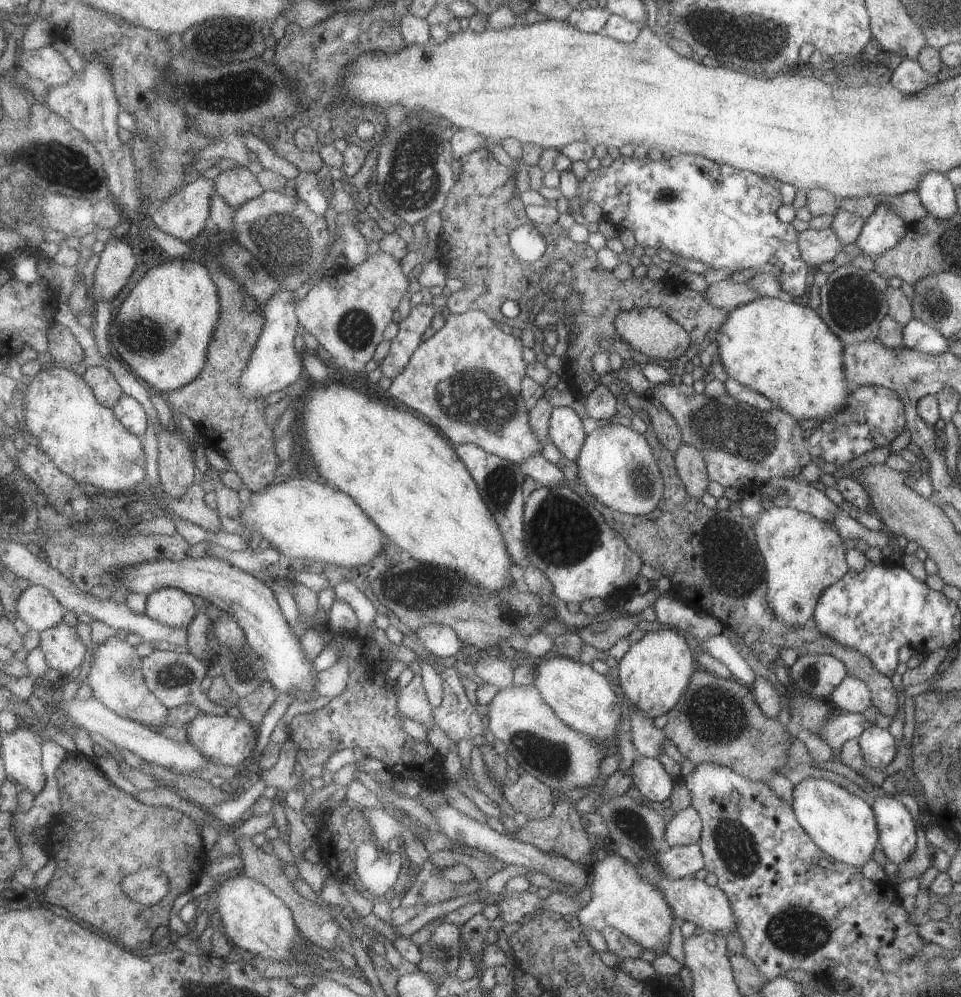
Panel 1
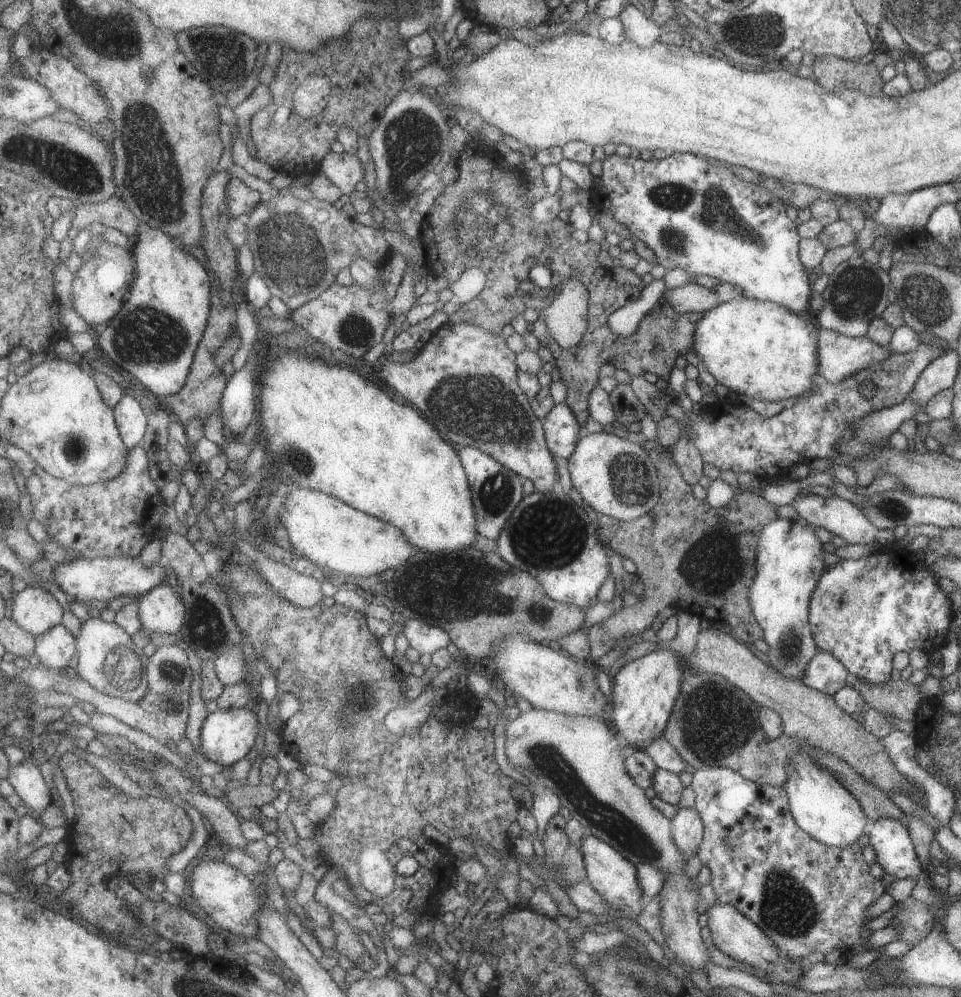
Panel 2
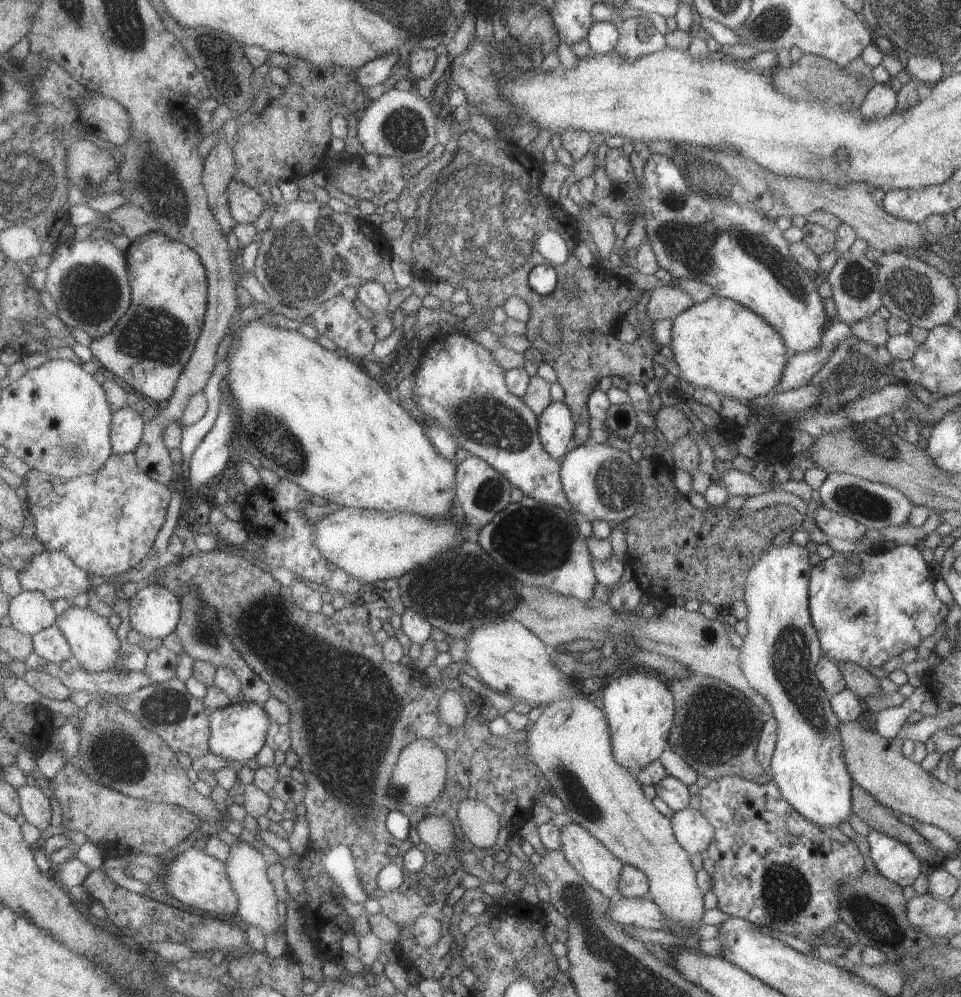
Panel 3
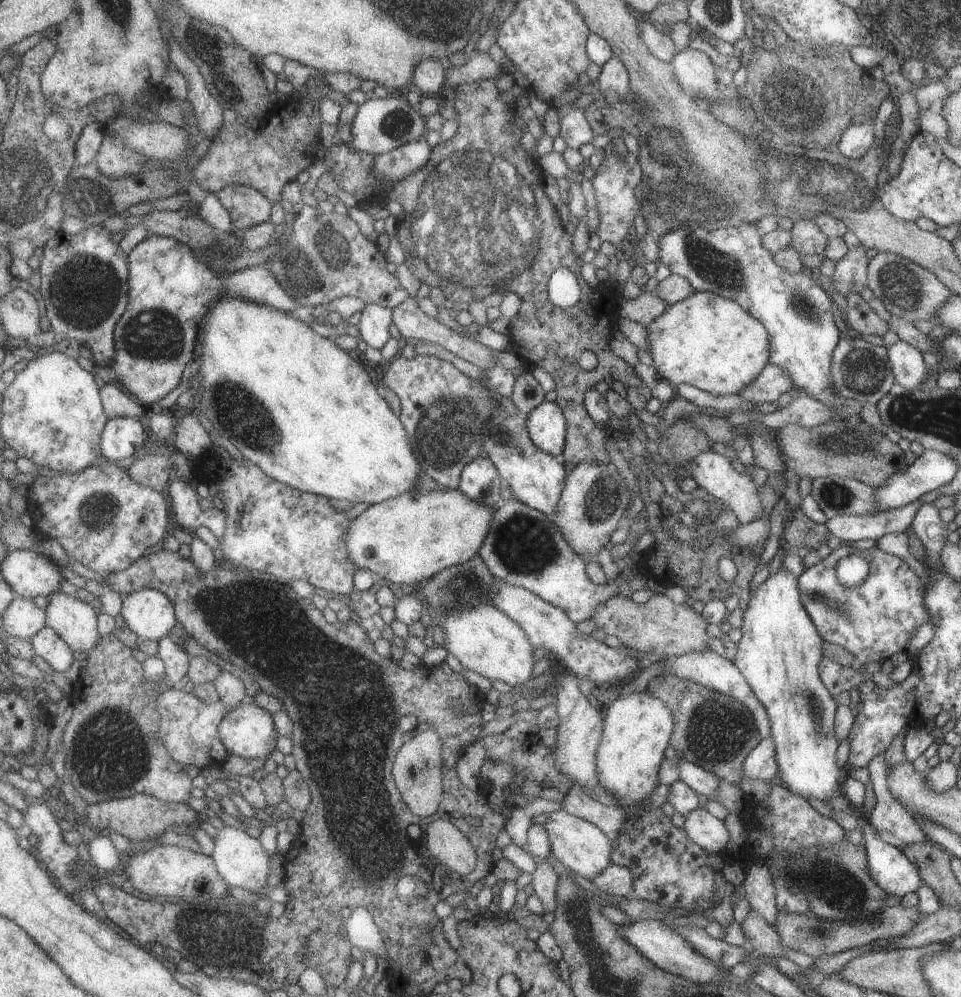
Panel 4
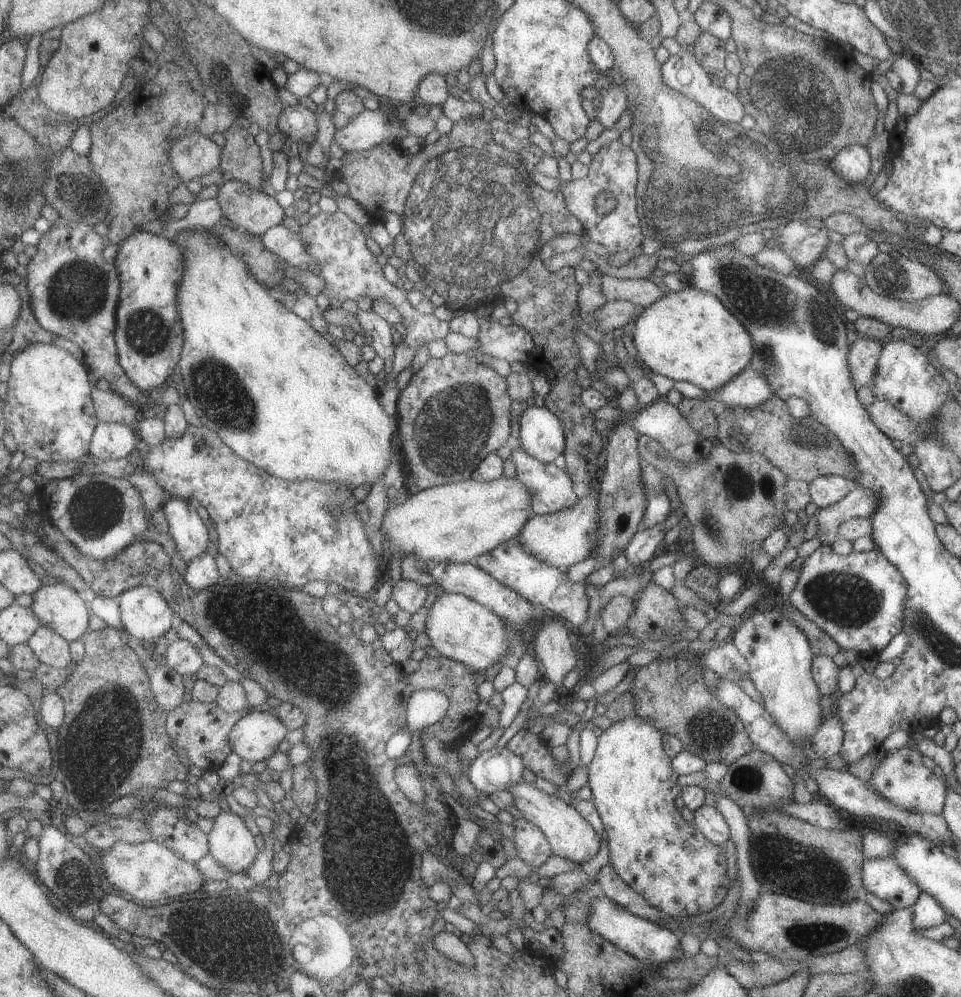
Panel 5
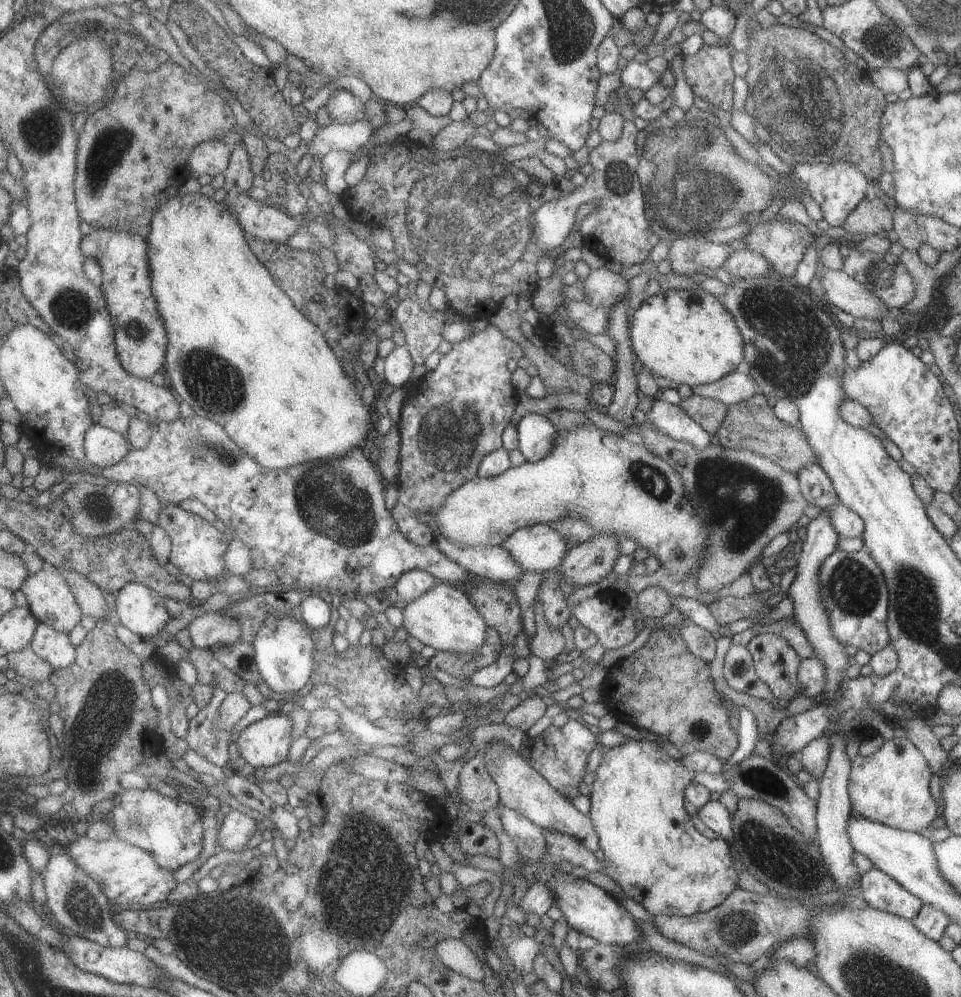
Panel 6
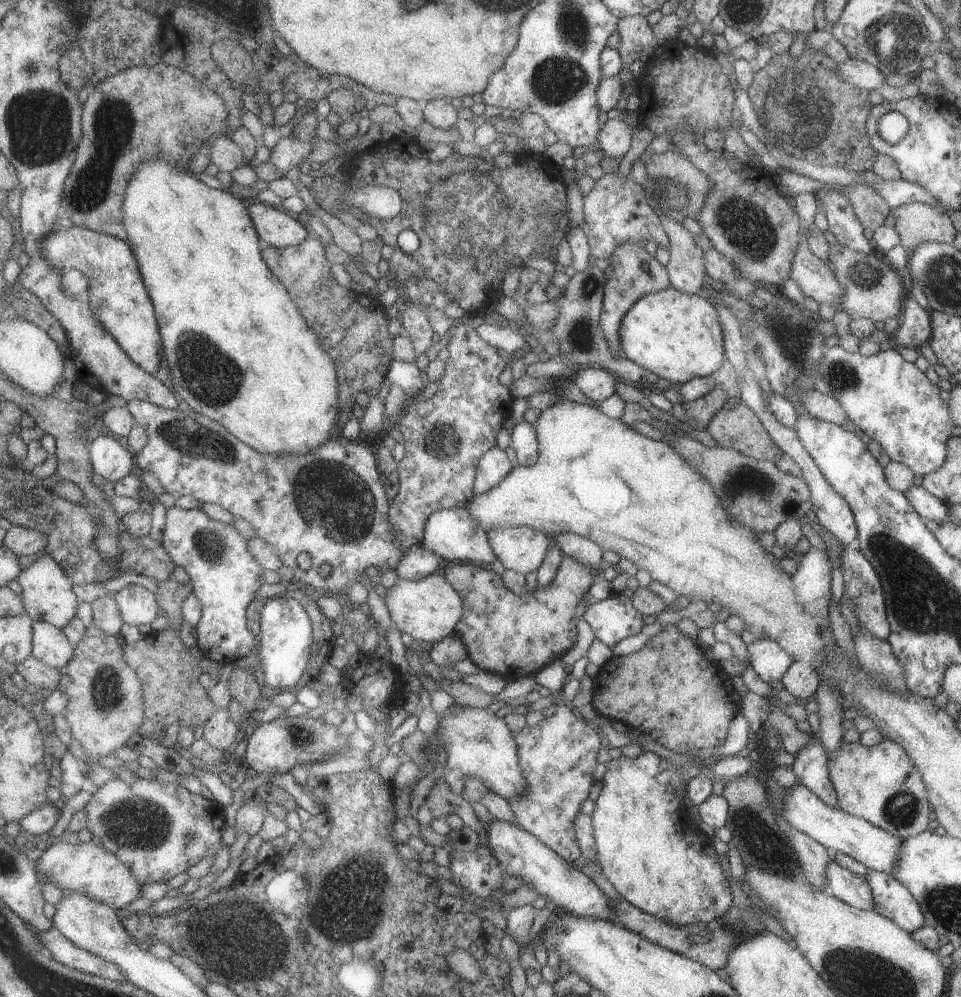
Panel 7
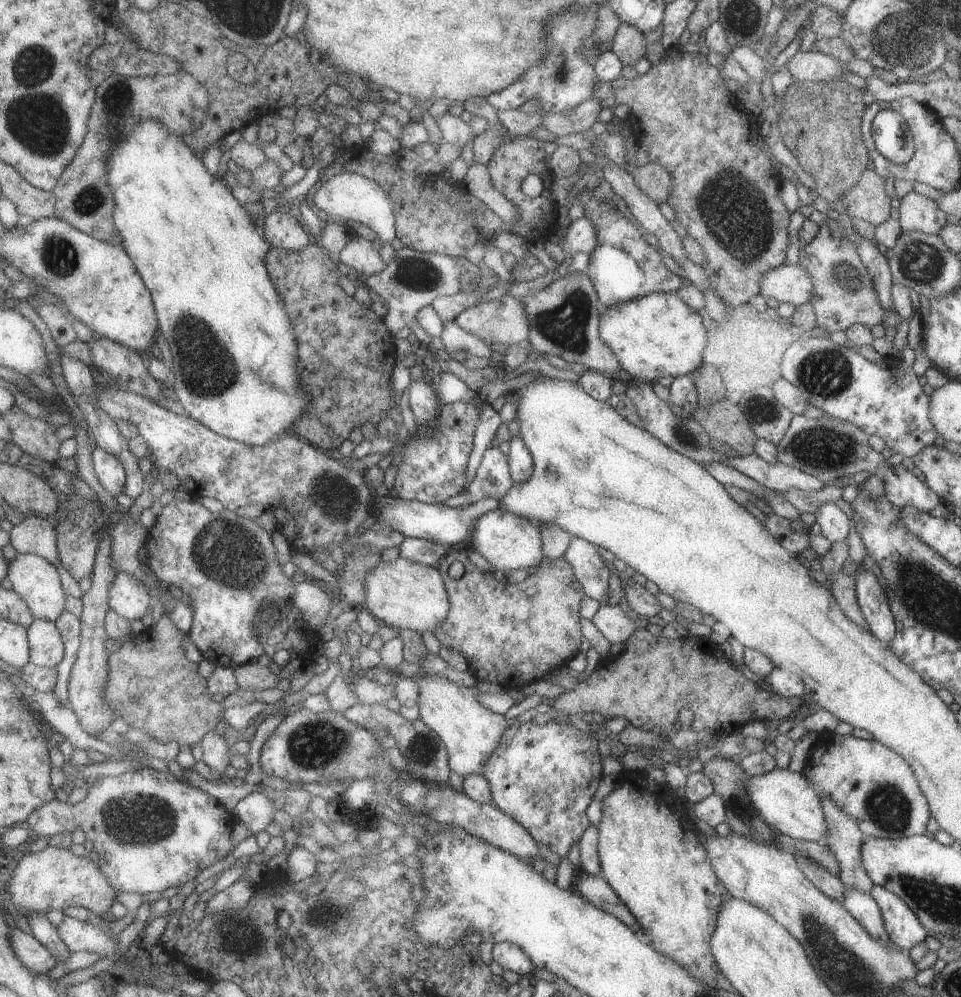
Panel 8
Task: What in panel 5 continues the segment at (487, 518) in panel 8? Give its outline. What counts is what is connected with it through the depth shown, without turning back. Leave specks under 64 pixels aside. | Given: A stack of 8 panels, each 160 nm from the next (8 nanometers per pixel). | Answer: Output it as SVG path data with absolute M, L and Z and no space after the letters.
M599 482L593 484L593 488L589 488L585 496L579 496L578 489L576 503L570 505L568 509L548 515L532 515L527 519L518 534L520 547L537 560L550 567L557 567L559 570L565 570L572 564L587 558L596 541L598 484Z

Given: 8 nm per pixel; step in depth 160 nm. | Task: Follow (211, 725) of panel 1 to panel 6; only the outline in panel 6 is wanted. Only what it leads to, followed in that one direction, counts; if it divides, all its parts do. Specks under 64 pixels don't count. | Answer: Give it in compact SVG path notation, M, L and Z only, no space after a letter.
M274 714L250 724L239 734L237 744L242 757L261 768L289 760L294 740L293 720L289 715Z

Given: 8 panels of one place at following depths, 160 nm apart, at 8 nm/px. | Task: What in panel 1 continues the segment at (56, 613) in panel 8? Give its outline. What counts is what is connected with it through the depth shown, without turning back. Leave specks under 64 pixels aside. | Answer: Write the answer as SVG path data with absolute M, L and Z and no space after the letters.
M108 638L103 641L94 652L86 682L91 686L93 696L118 715L137 720L143 725L159 725L161 728L169 729L170 710L155 696L146 678L143 678L144 657L133 652L137 652L137 648L119 638Z

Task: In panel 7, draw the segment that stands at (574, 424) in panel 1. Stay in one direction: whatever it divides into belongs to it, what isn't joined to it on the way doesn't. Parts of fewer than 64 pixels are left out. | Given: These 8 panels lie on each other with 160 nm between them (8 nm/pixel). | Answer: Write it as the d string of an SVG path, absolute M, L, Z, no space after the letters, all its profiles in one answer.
M525 421L517 423L510 432L510 441L519 466L530 467L537 462L538 442L532 424Z

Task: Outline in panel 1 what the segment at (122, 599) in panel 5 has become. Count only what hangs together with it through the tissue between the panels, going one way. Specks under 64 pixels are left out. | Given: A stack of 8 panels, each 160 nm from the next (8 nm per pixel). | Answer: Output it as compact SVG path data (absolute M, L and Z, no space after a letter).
M173 587L162 588L148 596L146 613L164 625L186 629L197 616L193 595Z

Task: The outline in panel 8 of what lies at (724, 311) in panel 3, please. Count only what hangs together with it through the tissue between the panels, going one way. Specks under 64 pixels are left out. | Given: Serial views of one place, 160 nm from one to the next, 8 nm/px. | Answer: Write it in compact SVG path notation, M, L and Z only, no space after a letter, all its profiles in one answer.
M649 293L638 299L628 300L624 303L617 303L609 307L605 307L601 314L598 314L598 335L599 338L611 349L611 352L616 356L619 366L624 374L625 378L636 379L637 381L647 381L648 383L655 383L659 378L665 378L665 376L675 377L689 374L703 363L702 356L704 353L705 344L705 327L701 322L701 317L698 312L695 312L692 308L689 308L675 293Z

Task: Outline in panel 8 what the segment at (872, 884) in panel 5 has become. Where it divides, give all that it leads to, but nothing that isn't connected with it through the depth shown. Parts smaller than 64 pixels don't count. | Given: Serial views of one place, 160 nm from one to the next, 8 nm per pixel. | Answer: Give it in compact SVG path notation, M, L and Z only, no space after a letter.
M873 885L868 894L880 910L890 942L897 948L908 952L928 935L915 913L896 894L877 885Z

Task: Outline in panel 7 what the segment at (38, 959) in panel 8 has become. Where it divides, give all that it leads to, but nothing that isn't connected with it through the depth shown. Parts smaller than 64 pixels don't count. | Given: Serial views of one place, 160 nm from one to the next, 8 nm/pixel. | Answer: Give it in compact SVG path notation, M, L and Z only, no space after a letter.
M56 926L50 931L38 932L41 942L52 952L52 956L58 963L67 965L69 968L77 969L92 975L106 979L126 981L118 965L79 948L72 940L69 940Z

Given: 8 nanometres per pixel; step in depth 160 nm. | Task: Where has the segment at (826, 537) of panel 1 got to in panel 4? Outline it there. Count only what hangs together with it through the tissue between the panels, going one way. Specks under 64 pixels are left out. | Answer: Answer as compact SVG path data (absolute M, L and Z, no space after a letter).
M778 568L773 576L761 582L751 597L748 597L740 626L742 635L735 643L737 653L733 664L745 677L749 688L766 710L770 724L769 736L774 744L778 766L778 781L805 800L813 796L826 802L828 798L843 793L841 783L846 776L845 767L839 769L835 766L835 749L839 743L833 732L833 723L837 706L818 675L823 640L801 604L796 578L792 573Z

